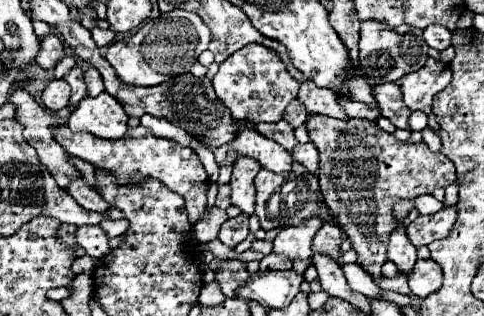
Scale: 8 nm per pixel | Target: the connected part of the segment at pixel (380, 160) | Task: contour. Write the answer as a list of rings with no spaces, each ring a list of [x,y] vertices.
[[[310,115],[306,119],[306,129],[310,141],[320,151],[318,179],[324,203],[338,217],[344,235],[358,255],[360,267],[374,281],[380,281],[384,277],[382,265],[388,261],[388,235],[396,225],[408,225],[418,217],[418,211],[412,209],[408,217],[396,219],[396,201],[432,193],[436,187],[448,187],[456,179],[456,169],[448,157],[432,153],[424,141],[402,143],[394,135],[382,131],[376,121]]]

